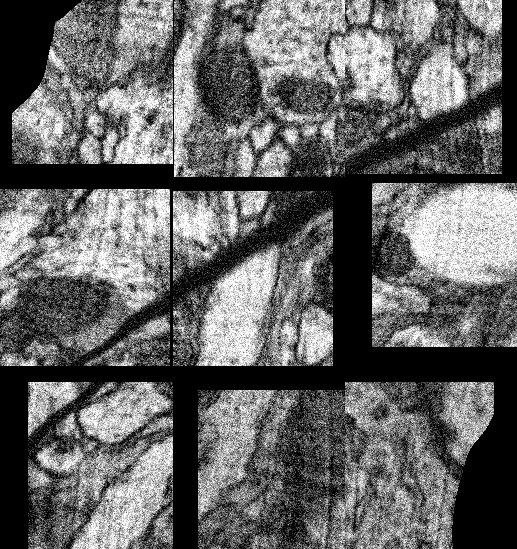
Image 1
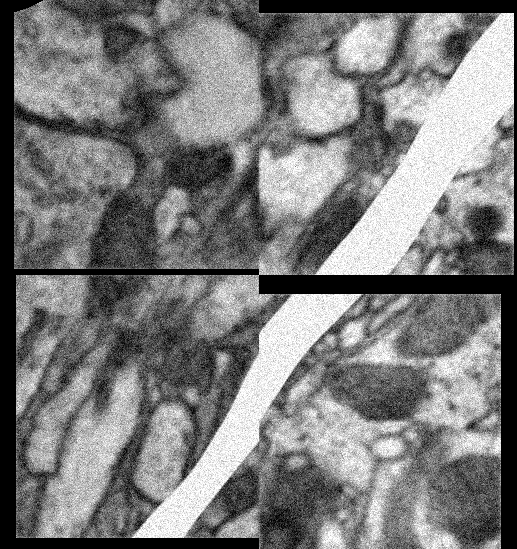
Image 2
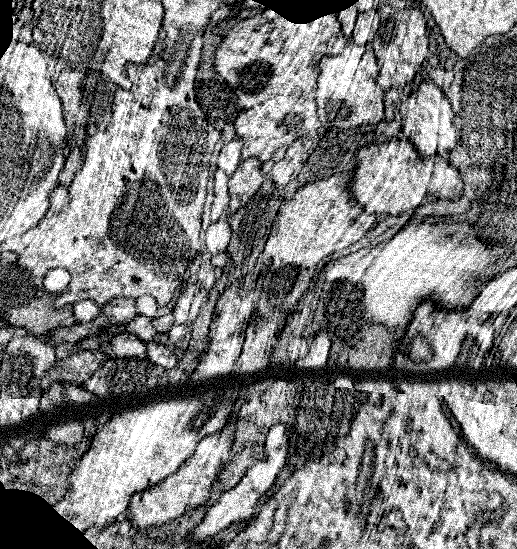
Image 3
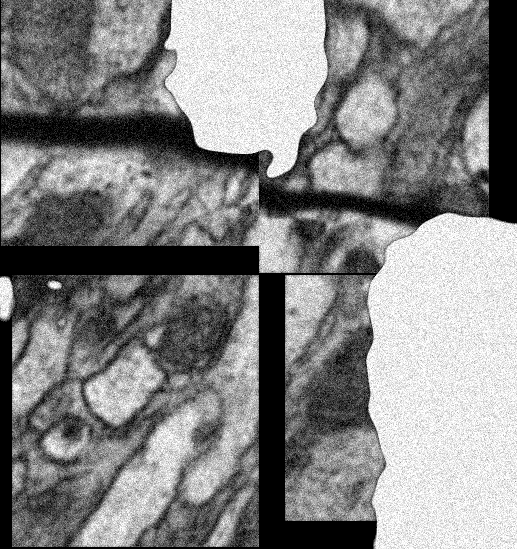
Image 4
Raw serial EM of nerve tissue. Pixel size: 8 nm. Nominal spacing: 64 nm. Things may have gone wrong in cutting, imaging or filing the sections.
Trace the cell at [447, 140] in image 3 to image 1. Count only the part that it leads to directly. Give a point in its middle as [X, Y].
[441, 89]

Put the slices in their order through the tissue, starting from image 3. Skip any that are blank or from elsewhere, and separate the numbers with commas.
3, 2, 4, 1

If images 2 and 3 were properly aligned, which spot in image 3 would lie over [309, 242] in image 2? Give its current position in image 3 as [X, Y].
[259, 237]

